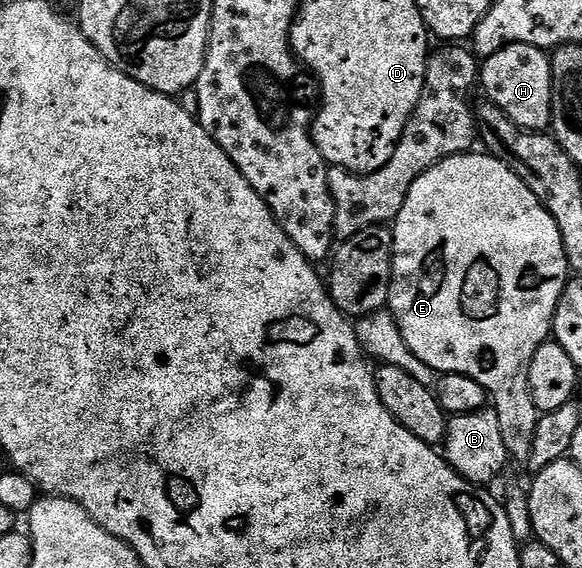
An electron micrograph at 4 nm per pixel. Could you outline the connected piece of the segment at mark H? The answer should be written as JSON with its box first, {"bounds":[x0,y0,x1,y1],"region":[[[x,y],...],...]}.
{"bounds":[481,44,552,132],"region":[[[513,44],[501,48],[493,56],[482,59],[481,62],[481,90],[485,93],[486,101],[491,102],[497,108],[501,108],[501,112],[505,112],[505,116],[509,116],[509,120],[513,120],[513,124],[517,124],[522,130],[533,130],[543,132],[552,125],[551,115],[551,59],[548,51],[539,50],[535,46],[529,44]]]}

